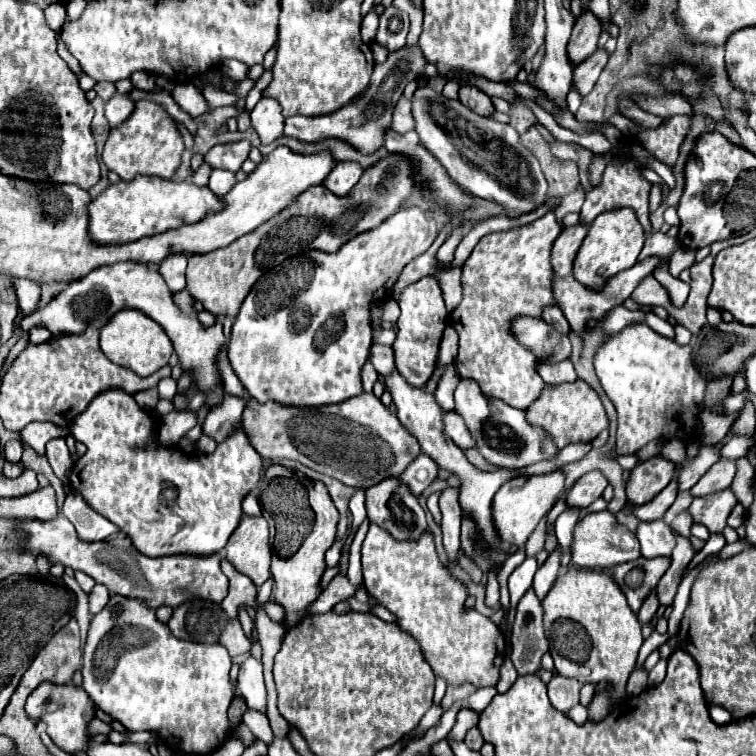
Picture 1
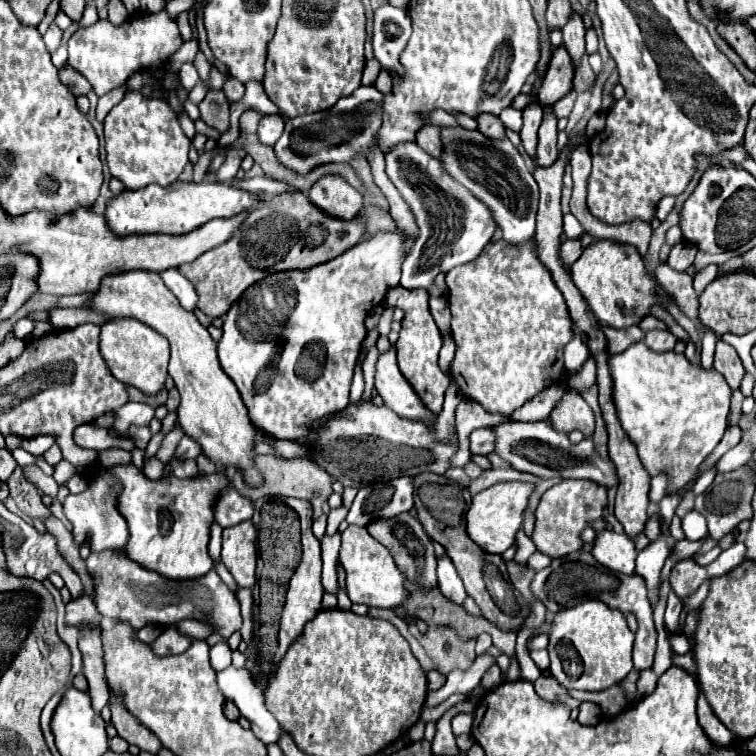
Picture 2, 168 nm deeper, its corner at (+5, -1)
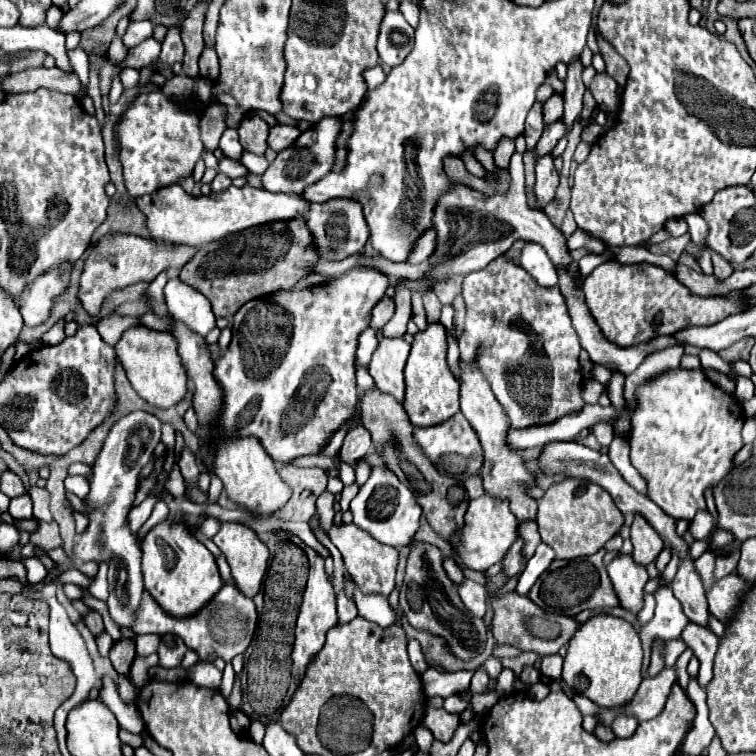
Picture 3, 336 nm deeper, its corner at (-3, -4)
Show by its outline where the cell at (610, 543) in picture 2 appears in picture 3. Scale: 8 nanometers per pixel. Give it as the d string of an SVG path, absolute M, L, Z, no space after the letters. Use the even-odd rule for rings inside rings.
M618 554L608 564L608 576L612 578L614 590L620 598L620 606L636 614L644 604L642 590L648 582L646 568L636 564L632 554Z

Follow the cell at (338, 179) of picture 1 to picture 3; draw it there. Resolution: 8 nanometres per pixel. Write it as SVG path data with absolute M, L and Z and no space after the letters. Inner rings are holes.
M332 198L324 204L310 204L308 228L314 234L322 260L342 260L364 248L368 240L368 224L362 206L354 198Z

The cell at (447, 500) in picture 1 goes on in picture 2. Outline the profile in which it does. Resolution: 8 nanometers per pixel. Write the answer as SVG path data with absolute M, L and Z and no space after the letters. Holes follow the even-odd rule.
M450 557L438 559L438 583L440 583L440 591L446 599L464 607L464 601L466 601L468 593L464 589L464 583L462 583L456 567L452 565Z

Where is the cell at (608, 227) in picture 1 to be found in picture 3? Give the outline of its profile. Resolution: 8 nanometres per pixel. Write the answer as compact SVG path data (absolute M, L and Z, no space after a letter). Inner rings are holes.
M606 260L590 276L584 278L582 290L586 304L600 326L606 340L618 346L642 344L654 336L678 332L686 326L710 326L726 316L734 316L752 308L746 294L730 296L694 296L684 288L676 276L652 264L620 264L618 260Z

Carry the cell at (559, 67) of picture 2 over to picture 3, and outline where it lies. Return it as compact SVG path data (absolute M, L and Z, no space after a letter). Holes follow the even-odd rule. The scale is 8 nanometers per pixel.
M554 92L546 102L544 102L544 122L552 124L552 120L558 120L564 112L564 96Z

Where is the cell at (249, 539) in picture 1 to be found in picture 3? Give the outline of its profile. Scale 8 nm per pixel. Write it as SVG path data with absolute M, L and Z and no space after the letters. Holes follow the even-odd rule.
M238 522L222 524L220 532L214 536L214 544L226 556L242 594L254 598L260 590L270 560L270 550L266 544L252 528Z

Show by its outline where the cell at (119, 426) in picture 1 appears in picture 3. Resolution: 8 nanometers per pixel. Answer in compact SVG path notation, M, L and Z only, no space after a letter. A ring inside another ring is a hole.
M166 518L156 524L142 540L142 574L144 588L156 598L156 602L174 616L190 616L198 612L222 586L222 578L212 552L192 534L186 520Z

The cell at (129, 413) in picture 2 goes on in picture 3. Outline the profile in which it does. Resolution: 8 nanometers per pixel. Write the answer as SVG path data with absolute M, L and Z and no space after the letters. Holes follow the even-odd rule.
M132 412L120 418L112 428L104 446L94 462L94 476L90 480L90 492L84 498L84 506L88 508L86 518L90 520L88 528L76 538L72 554L80 562L108 562L108 608L110 616L116 624L126 626L132 624L132 612L136 612L136 604L140 604L140 596L144 592L142 570L140 570L140 548L136 542L136 534L128 526L128 514L132 510L136 490L138 490L138 474L150 460L156 444L160 442L160 420L148 412Z

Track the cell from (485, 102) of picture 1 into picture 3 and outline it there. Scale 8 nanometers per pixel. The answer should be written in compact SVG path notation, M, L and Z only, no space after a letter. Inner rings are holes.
M502 138L494 150L494 162L500 164L500 168L504 168L504 166L508 166L512 154L514 154L514 140Z

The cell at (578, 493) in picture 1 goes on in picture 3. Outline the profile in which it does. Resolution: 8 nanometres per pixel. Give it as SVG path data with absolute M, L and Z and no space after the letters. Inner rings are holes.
M564 478L562 482L550 486L542 496L536 522L538 522L542 542L556 552L556 558L574 560L574 558L590 556L600 548L604 548L604 544L610 538L614 538L622 528L624 516L616 508L612 496L602 488L592 486L584 480ZM590 488L592 488L592 498L588 498Z

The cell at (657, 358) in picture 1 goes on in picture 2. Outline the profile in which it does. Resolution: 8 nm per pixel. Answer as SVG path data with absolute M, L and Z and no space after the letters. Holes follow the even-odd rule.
M634 343L620 355L610 357L610 373L614 379L614 403L618 409L620 423L628 433L630 441L638 449L638 457L650 477L664 473L668 477L666 495L674 495L690 485L696 479L700 465L708 459L714 447L720 443L728 427L728 411L732 389L726 379L716 369L702 369L692 365L684 355L654 353L646 349L644 343Z

